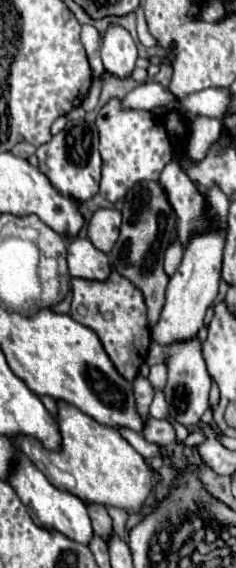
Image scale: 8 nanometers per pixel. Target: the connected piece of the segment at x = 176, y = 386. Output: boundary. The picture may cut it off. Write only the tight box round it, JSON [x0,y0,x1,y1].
[148,338,212,426]

